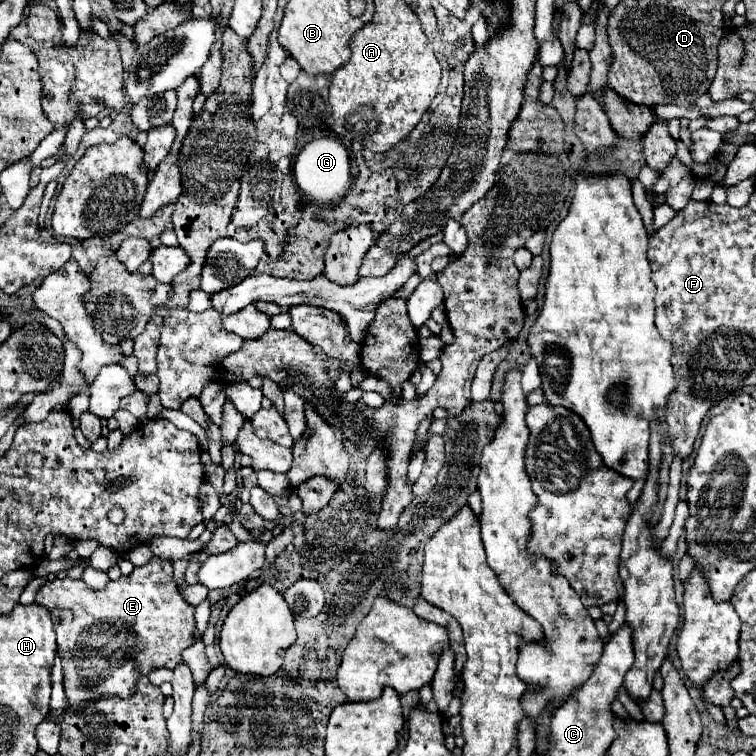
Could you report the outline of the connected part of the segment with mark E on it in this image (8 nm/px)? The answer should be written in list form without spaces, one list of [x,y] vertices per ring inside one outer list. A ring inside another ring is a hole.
[[[153,557],[147,565],[135,567],[129,577],[119,577],[117,581],[107,583],[103,589],[93,589],[81,579],[55,579],[37,591],[35,603],[47,607],[55,623],[57,653],[63,667],[63,687],[69,707],[77,713],[85,711],[95,699],[131,697],[137,691],[135,683],[141,673],[147,677],[159,667],[175,669],[179,663],[183,663],[183,649],[191,647],[195,637],[195,611],[183,601],[179,589],[175,587],[173,559]]]

